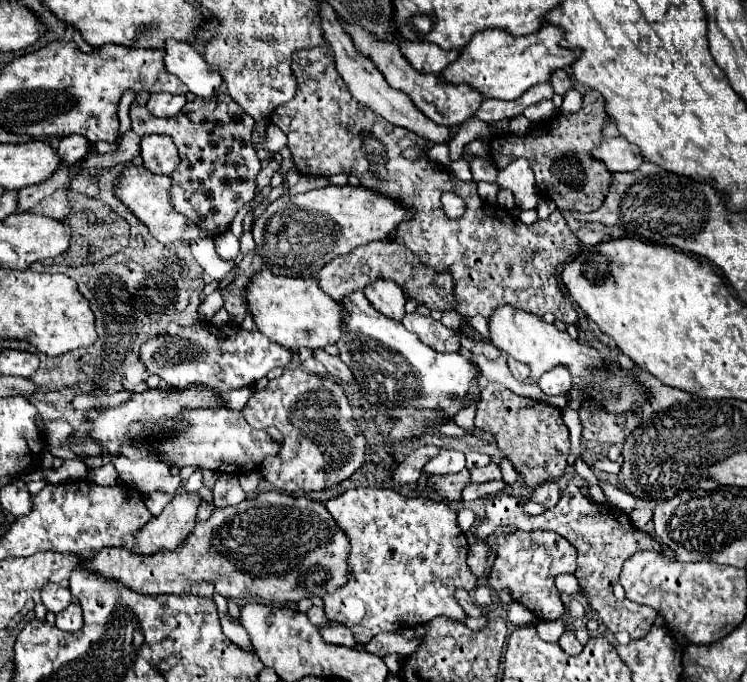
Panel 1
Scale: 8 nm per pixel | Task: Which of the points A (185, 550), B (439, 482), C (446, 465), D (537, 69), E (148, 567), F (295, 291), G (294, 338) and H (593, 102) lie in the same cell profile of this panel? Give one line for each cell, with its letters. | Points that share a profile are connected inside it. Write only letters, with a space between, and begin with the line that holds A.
A E
B
C
D
F G
H

